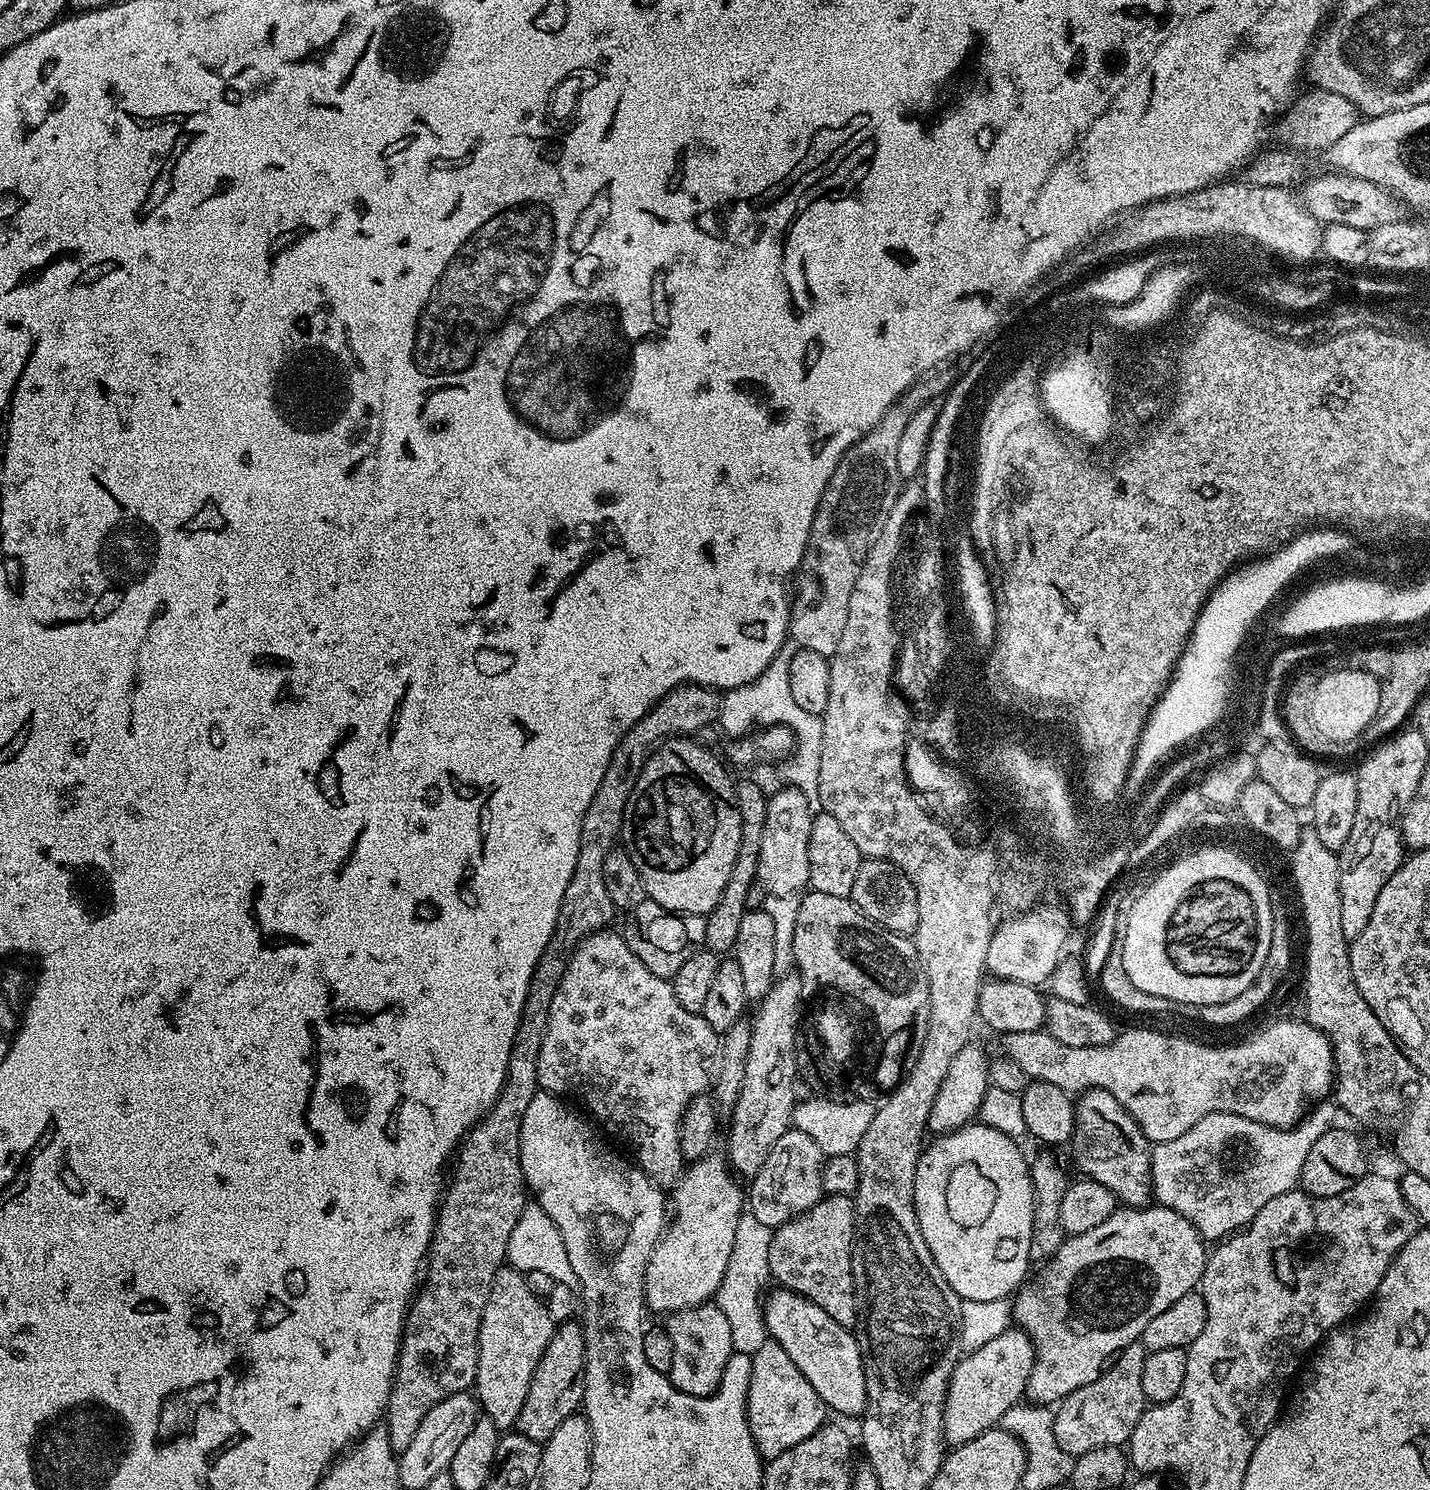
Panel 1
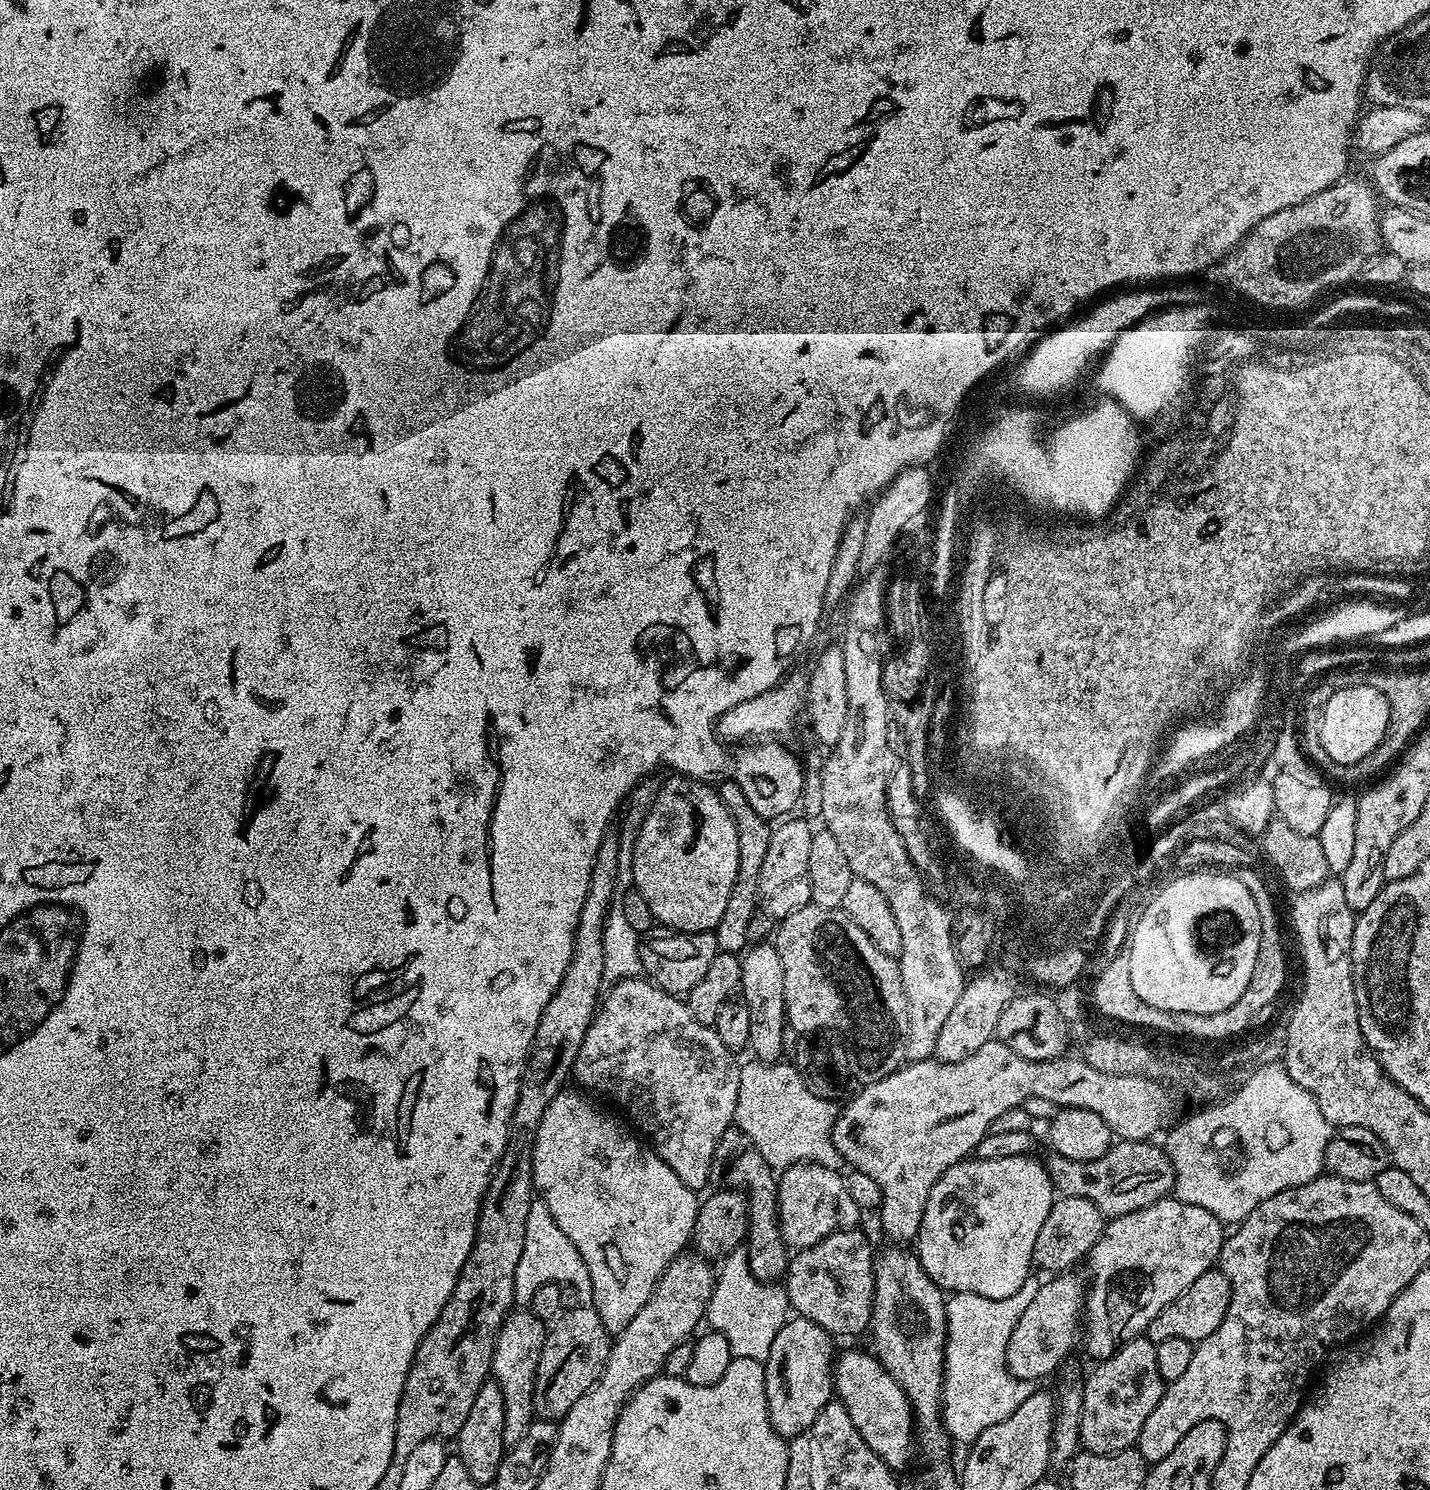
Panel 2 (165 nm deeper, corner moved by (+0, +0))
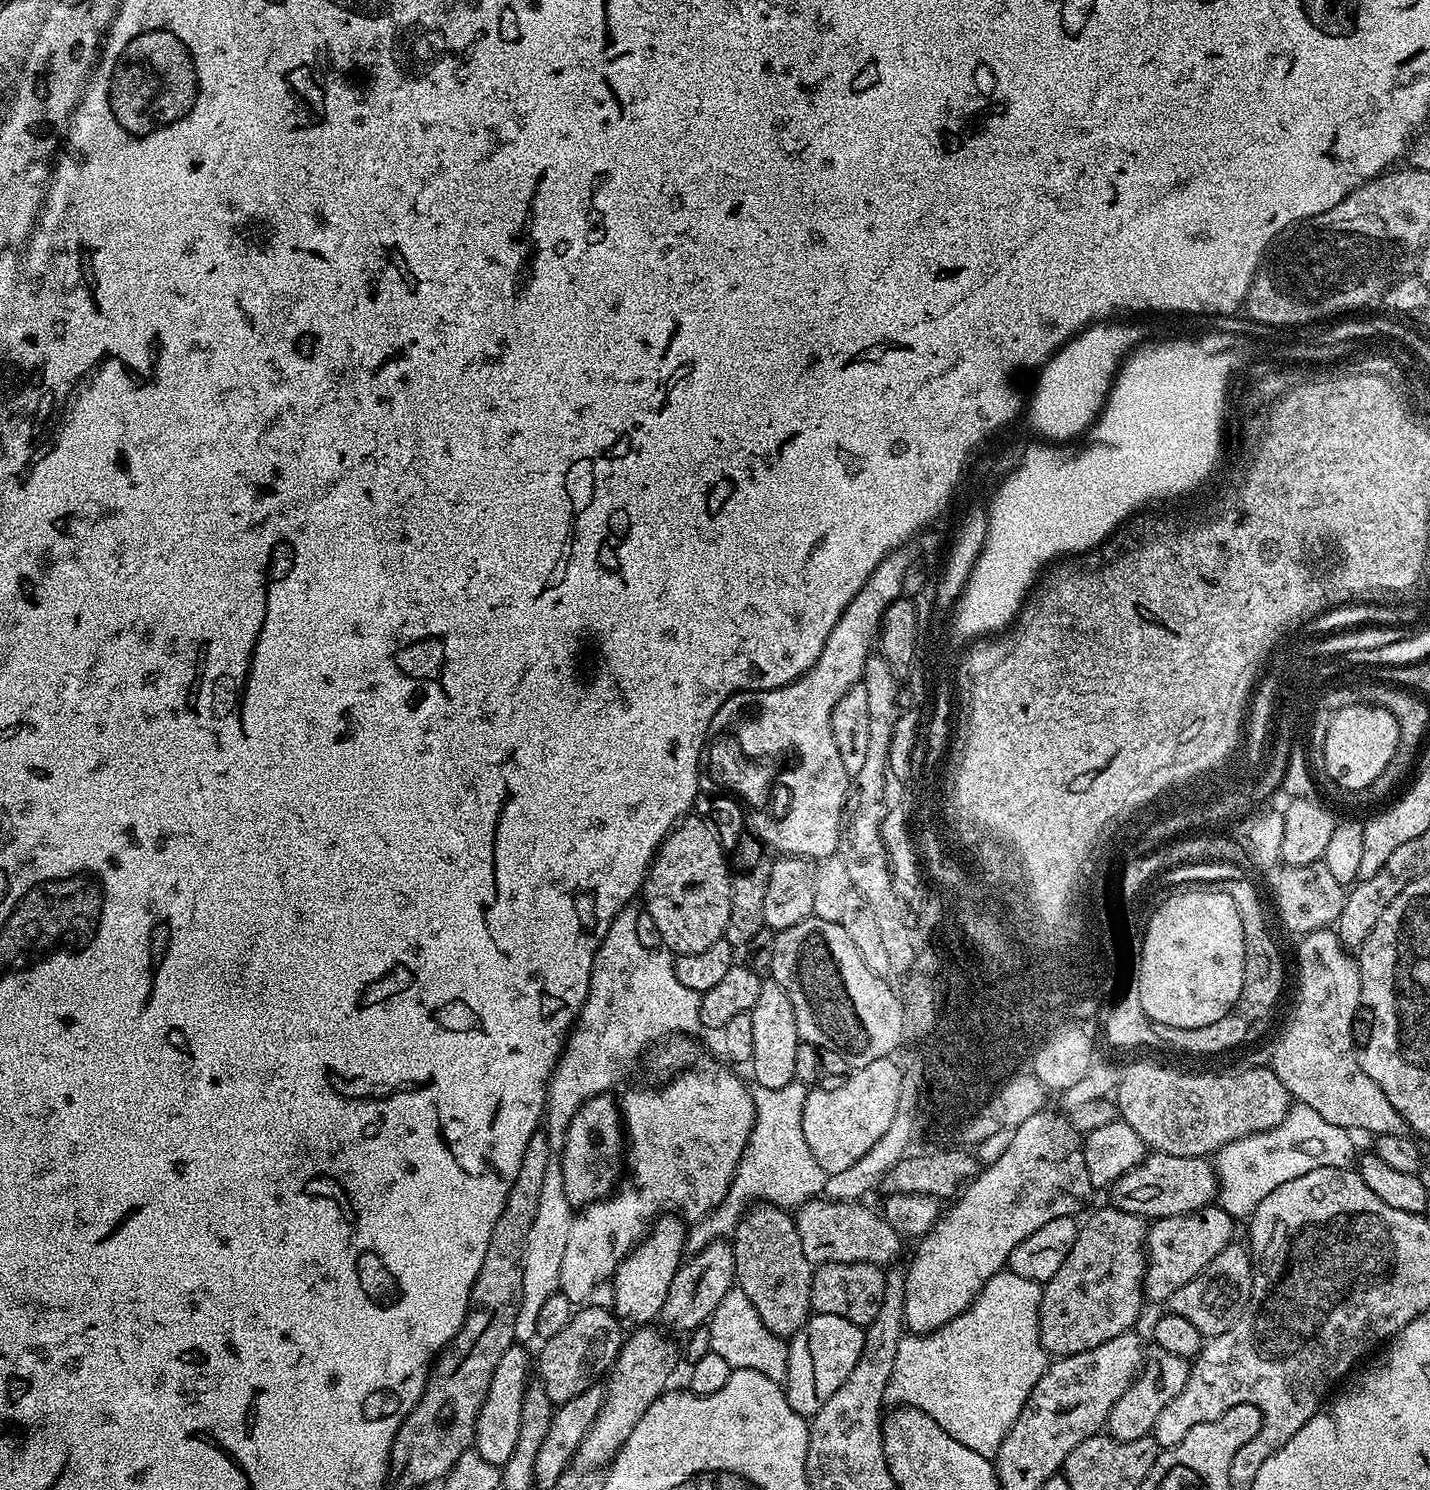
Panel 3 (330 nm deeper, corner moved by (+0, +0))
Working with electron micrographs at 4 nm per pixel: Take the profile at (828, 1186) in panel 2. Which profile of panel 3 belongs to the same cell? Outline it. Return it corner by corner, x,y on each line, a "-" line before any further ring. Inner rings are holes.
815,1198
805,1201
794,1216
798,1238
802,1238
802,1254
813,1266
866,1262
888,1266
893,1263
902,1237
884,1221
879,1211
859,1207
850,1200

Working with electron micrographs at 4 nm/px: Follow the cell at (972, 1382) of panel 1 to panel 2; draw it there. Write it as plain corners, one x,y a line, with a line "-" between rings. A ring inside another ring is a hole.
1069,1270
1045,1279
1030,1306
1022,1310
1022,1318
1018,1318
1018,1326
1014,1326
1014,1334
1010,1334
1010,1342
1006,1346
1008,1369
1018,1379
1039,1382
1043,1376
1051,1372
1053,1375
1075,1353
1072,1351
1076,1343
1079,1340
1081,1343
1086,1280
1083,1275
1076,1274

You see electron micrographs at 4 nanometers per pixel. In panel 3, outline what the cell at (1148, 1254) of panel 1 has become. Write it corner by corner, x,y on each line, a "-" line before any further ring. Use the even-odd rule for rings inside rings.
1209,1206
1185,1216
1171,1216
1151,1221
1146,1245
1146,1271
1142,1281
1144,1295
1149,1301
1167,1302
1174,1290
1186,1286
1227,1244
1233,1243
1234,1217
1218,1206

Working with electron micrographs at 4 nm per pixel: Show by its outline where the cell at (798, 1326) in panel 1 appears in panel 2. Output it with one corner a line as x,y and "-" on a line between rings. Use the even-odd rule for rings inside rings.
871,1351
844,1352
835,1357
832,1373
834,1396
846,1406
854,1430
862,1434
862,1442
886,1462
893,1470
904,1467
910,1456
912,1428
914,1432
914,1413
912,1403
906,1398
902,1386
890,1378
890,1374
880,1365

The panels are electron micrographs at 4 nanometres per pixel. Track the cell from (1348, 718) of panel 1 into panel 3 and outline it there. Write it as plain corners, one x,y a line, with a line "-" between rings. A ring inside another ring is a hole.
1355,702
1352,705
1340,706
1331,714
1327,728
1324,730
1322,745
1324,744
1324,772
1340,788
1352,794
1358,794
1363,788
1368,788
1382,770
1386,770
1386,762
1394,758
1394,750
1398,742
1398,722
1390,710
1379,708
1376,704

